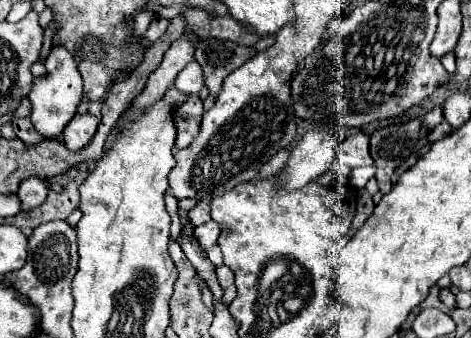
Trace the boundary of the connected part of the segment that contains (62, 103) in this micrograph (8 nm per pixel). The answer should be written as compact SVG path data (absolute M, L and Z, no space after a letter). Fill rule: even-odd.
M55 46L51 50L51 54L45 60L45 70L47 70L47 74L41 78L35 78L33 88L29 92L29 100L33 106L31 120L43 138L55 138L55 136L63 134L63 128L75 116L77 106L83 100L83 80L79 76L75 60L63 46Z

